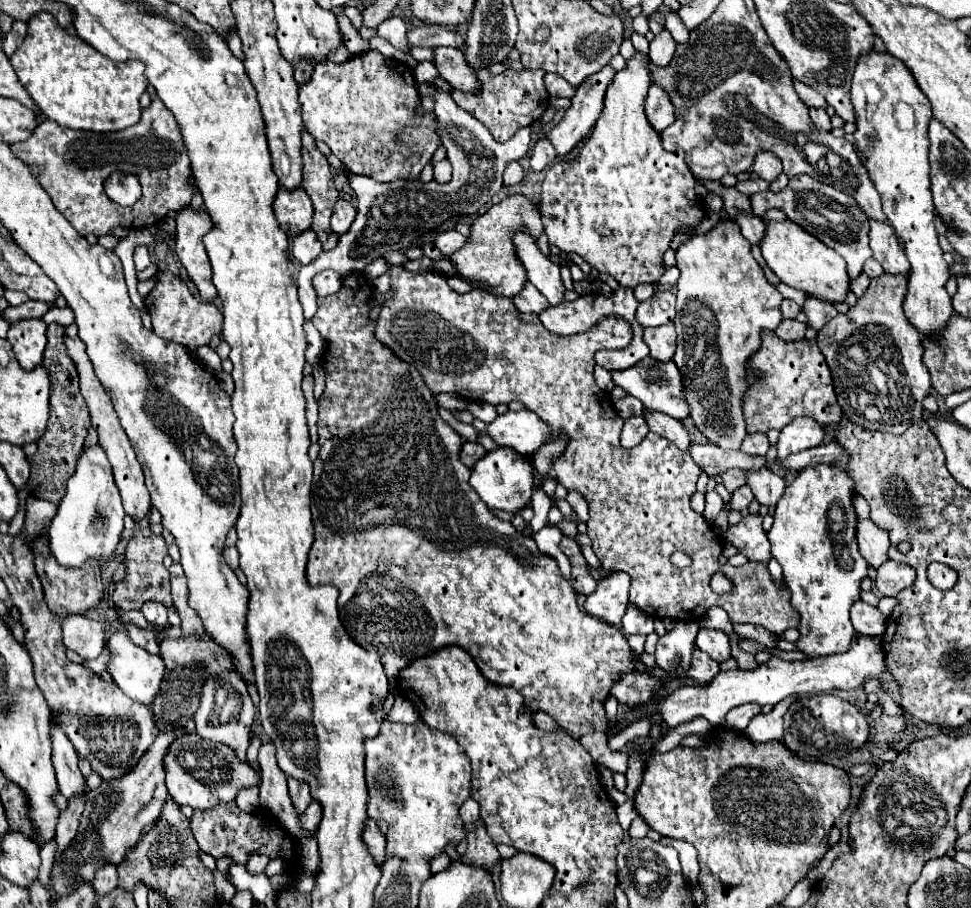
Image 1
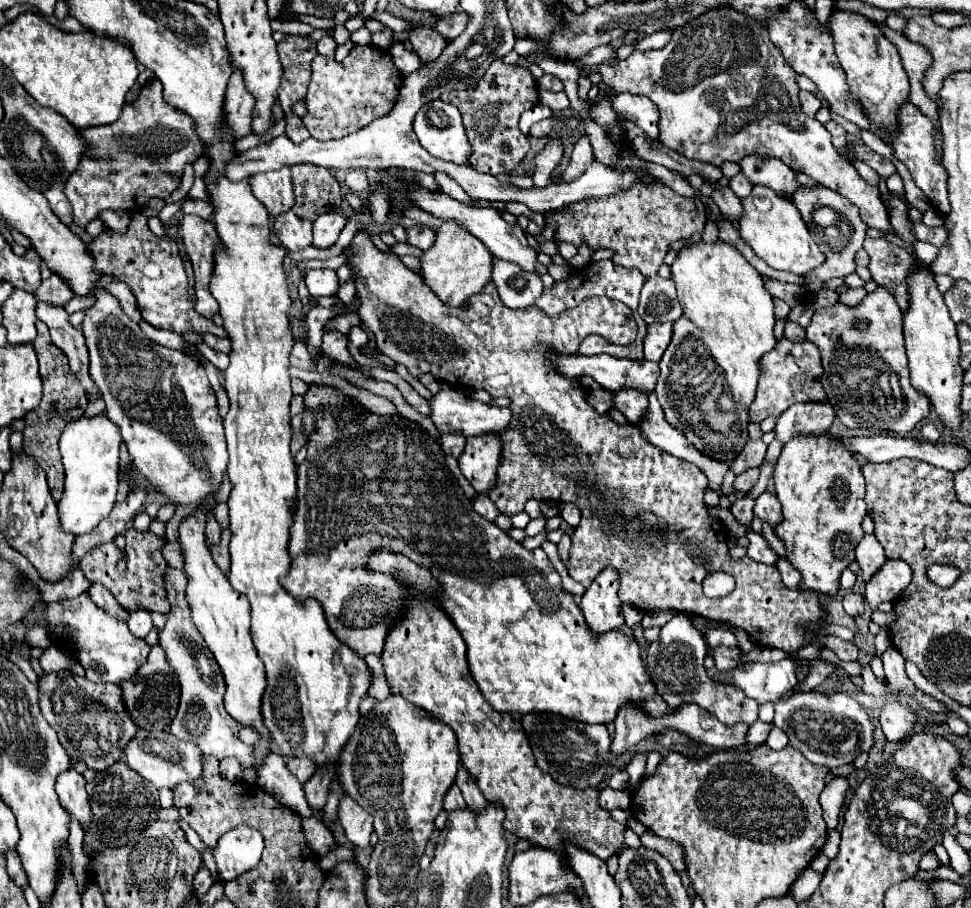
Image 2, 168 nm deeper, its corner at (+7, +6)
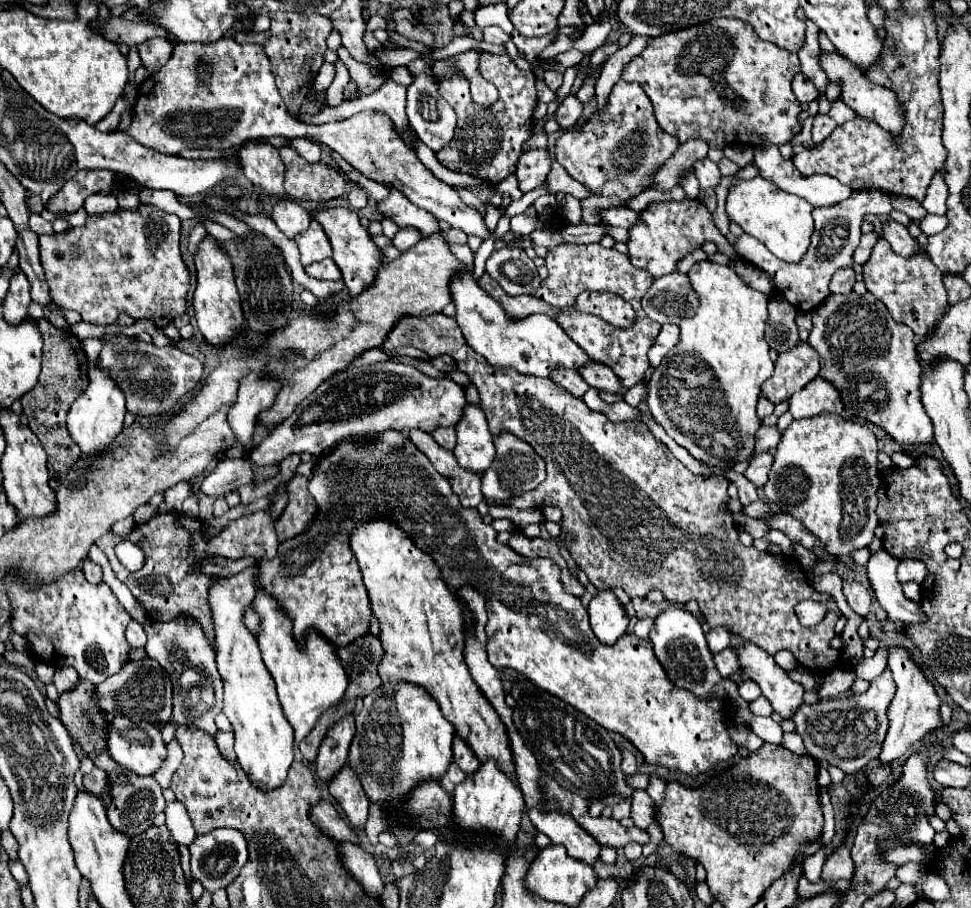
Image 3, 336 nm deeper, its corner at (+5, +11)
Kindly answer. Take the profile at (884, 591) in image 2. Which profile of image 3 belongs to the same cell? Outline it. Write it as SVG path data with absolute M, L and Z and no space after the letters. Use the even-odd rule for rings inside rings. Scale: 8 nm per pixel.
M901 560L899 568L897 568L897 578L899 582L917 582L921 584L927 576L925 564L917 562L917 560Z

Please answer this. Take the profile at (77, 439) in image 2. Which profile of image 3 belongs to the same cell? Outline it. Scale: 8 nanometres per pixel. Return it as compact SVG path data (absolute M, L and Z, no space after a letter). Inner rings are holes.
M97 362L89 364L89 386L73 402L73 406L71 406L69 414L67 414L69 434L79 444L81 454L89 458L95 452L103 452L105 446L111 444L115 440L115 436L121 432L125 412L127 412L127 408L125 408L125 394L117 386L115 378L101 364L97 364Z

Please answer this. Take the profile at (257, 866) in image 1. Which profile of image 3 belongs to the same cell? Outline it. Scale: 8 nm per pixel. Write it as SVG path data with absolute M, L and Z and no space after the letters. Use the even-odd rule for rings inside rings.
M217 828L209 834L195 836L195 840L189 844L191 854L191 876L193 880L201 882L205 890L213 892L219 888L225 888L231 880L237 878L243 864L247 862L247 842L241 832L233 828Z

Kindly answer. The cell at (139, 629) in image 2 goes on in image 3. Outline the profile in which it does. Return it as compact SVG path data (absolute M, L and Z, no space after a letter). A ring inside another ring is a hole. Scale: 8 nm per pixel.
M135 620L129 622L127 632L125 632L125 638L127 638L127 642L129 642L131 648L143 648L145 646L145 640L147 640L143 626L139 622L135 622Z

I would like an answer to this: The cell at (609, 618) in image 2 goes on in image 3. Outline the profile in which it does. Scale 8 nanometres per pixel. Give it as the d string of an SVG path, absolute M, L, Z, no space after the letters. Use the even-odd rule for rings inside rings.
M603 590L591 600L589 620L595 636L605 646L613 646L629 626L629 616L611 590Z

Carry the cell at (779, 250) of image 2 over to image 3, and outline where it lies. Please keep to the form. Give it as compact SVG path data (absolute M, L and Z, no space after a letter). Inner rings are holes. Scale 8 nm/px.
M757 176L753 180L739 180L729 188L727 194L727 216L731 222L739 224L745 234L755 236L759 242L771 250L777 258L785 262L799 262L809 248L809 234L813 232L813 206L799 196L793 196Z

